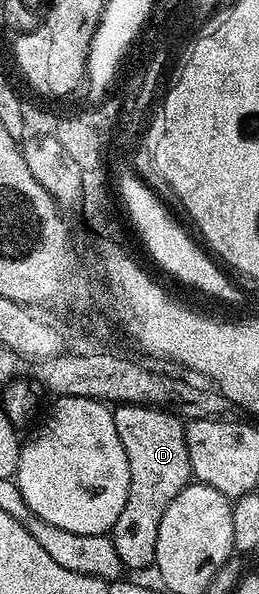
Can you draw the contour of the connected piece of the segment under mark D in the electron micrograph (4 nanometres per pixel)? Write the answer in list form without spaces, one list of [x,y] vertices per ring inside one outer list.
[[[144,405],[117,406],[113,417],[130,463],[130,491],[110,538],[125,570],[144,569],[147,565],[149,568],[156,564],[158,523],[162,523],[166,507],[170,507],[170,503],[174,503],[177,495],[193,480],[185,424],[175,414]]]

